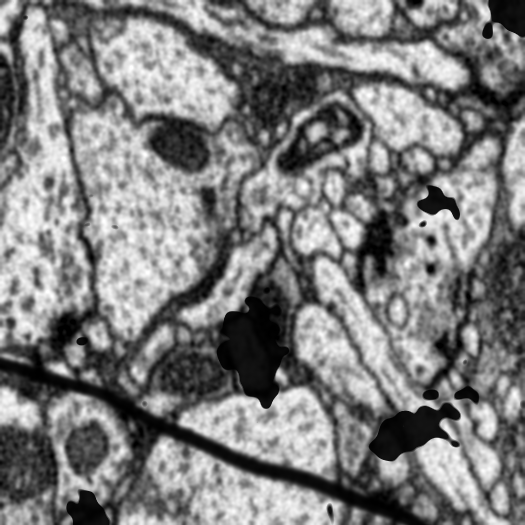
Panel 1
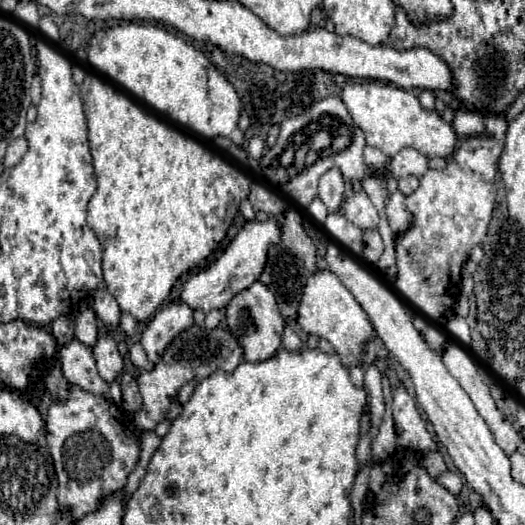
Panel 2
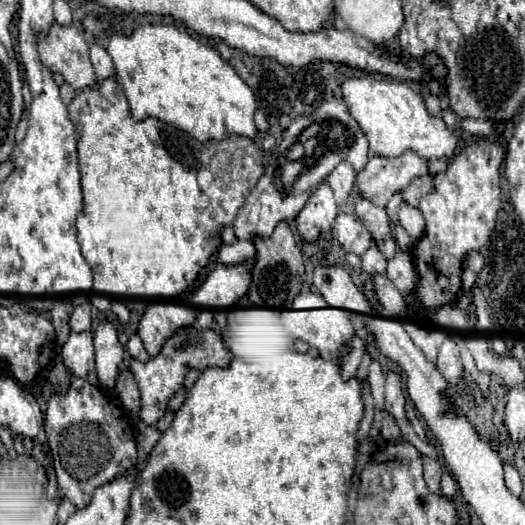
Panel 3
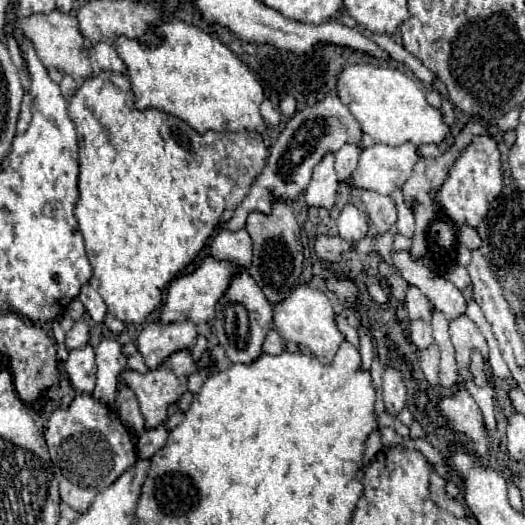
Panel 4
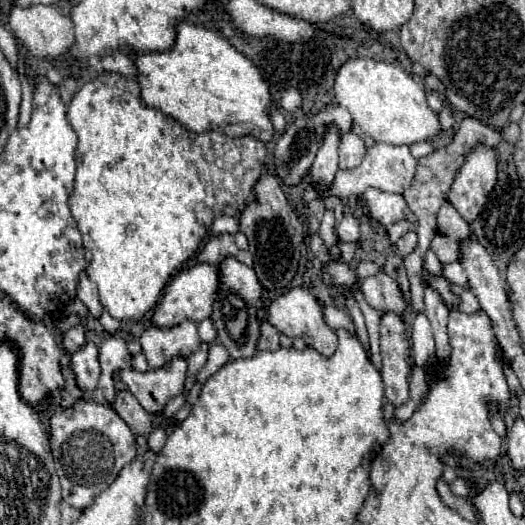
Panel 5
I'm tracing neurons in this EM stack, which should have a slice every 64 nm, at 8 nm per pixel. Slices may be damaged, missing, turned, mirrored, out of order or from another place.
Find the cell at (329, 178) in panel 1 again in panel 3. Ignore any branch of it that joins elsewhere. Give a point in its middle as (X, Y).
(342, 181)

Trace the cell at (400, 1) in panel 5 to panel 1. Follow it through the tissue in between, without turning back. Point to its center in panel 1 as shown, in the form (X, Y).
(358, 9)

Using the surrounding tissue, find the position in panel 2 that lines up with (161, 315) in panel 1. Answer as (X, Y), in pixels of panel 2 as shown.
(172, 293)

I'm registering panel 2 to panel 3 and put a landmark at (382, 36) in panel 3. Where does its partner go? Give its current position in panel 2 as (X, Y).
(377, 37)

